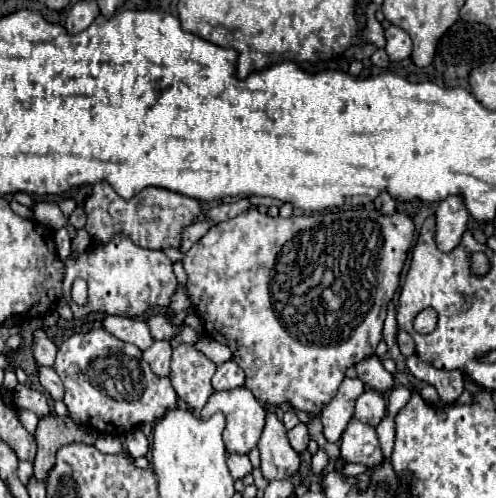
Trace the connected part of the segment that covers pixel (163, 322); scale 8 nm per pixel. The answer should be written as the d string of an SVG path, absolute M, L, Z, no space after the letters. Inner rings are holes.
M162 314L150 316L148 326L150 326L150 334L154 340L168 340L170 342L180 332L180 328L176 324L172 324L168 318L164 318Z

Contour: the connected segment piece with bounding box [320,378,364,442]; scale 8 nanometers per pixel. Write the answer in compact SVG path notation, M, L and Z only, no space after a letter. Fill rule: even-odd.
M346 378L338 390L338 394L332 398L330 404L326 404L320 412L322 420L322 434L328 442L338 442L346 424L354 416L354 402L364 392L364 384L354 378Z

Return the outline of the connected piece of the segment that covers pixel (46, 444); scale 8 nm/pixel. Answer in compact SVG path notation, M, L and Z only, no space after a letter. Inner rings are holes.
M48 414L40 418L34 438L38 442L38 454L34 458L34 476L44 482L54 464L54 454L60 446L70 442L94 444L94 440L98 438L98 432L92 432L92 428L76 428L72 420L66 422L66 418L62 416Z

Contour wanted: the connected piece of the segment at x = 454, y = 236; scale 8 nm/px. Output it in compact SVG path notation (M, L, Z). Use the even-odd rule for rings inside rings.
M448 196L436 208L436 244L442 252L450 252L460 242L468 226L468 210L462 196Z

